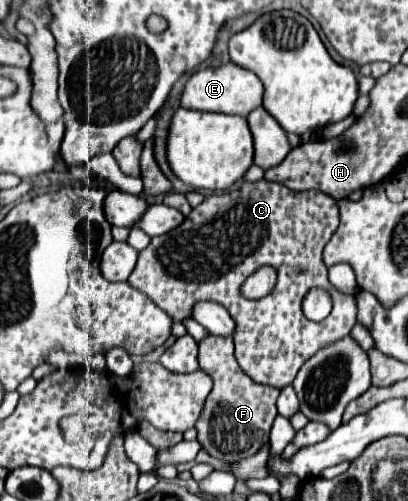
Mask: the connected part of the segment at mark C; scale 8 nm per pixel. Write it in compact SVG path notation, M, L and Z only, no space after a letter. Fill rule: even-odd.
M256 181L244 185L236 191L212 195L206 197L202 205L194 207L190 215L180 223L176 229L172 229L166 235L152 237L150 245L138 253L138 263L128 277L128 283L142 291L152 303L156 303L160 309L164 309L172 321L184 321L190 317L190 307L198 301L216 301L224 305L232 319L236 319L236 361L244 369L248 377L256 383L264 383L276 389L288 387L298 369L308 361L318 347L324 347L326 343L332 343L334 339L340 339L342 335L348 335L350 329L356 325L356 297L340 293L326 275L326 267L322 263L322 251L326 243L330 241L332 233L338 229L338 203L330 195L308 189L308 191L290 191L288 187L272 181ZM270 265L276 269L276 285L270 291L270 295L262 299L246 301L242 297L240 287L242 283L260 267ZM312 287L328 289L332 295L334 307L332 313L320 321L308 321L302 313L302 299Z

